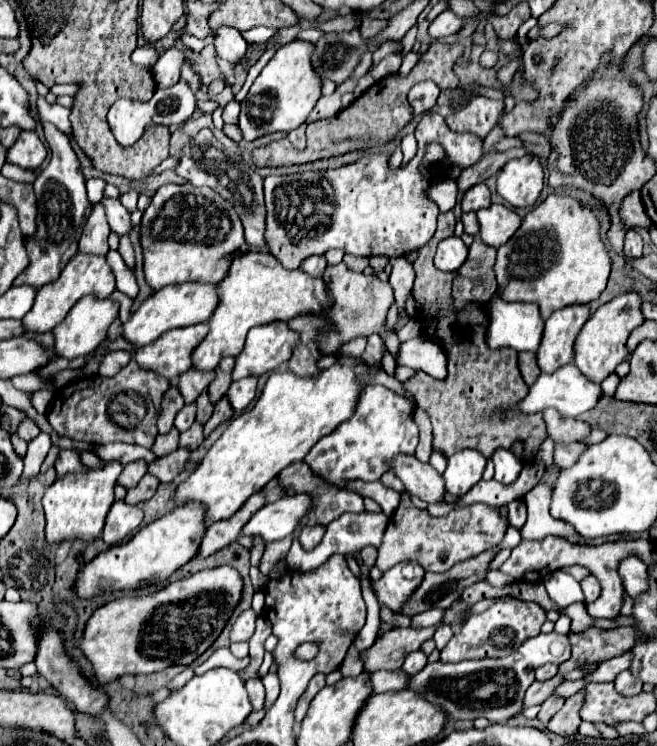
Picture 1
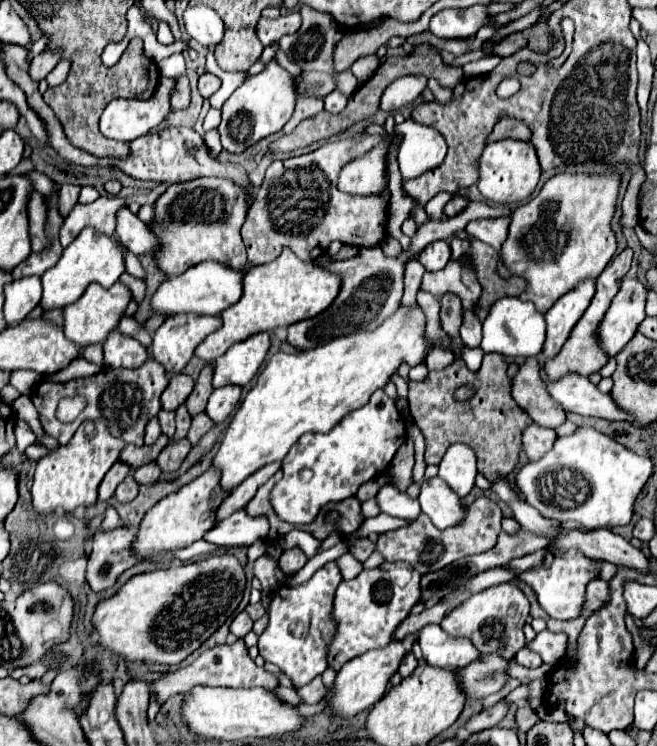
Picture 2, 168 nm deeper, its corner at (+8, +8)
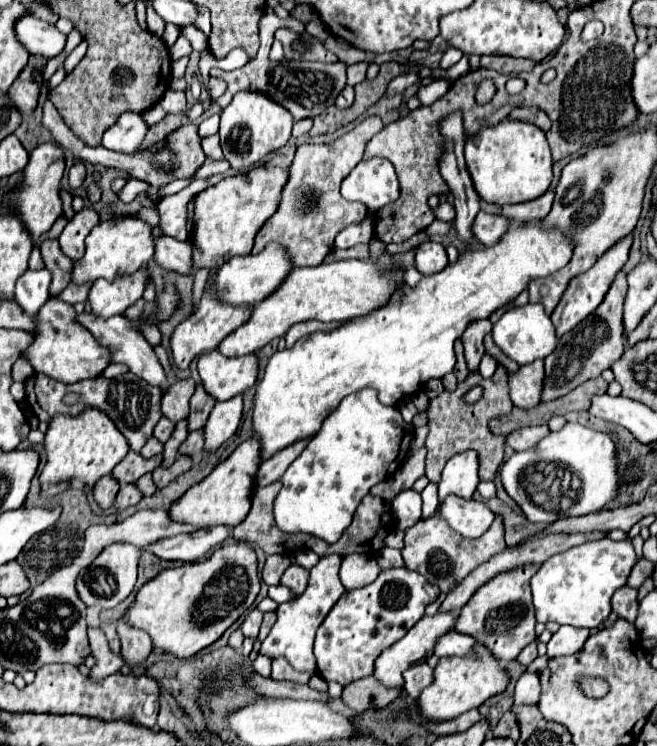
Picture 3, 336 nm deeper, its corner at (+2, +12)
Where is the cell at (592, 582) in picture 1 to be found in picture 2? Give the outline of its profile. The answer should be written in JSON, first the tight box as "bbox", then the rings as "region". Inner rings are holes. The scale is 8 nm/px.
{"bbox":[584,580,610,616],"region":[[[594,580],[588,584],[586,588],[586,612],[584,616],[588,616],[588,612],[594,612],[594,610],[600,610],[604,608],[608,602],[610,602],[610,588],[608,588],[608,582],[604,580]]]}

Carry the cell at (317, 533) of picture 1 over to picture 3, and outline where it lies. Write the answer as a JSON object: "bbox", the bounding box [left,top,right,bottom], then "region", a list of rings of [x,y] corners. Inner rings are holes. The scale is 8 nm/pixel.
{"bbox":[282,564,308,594],"region":[[[290,564],[288,568],[286,568],[286,572],[284,572],[284,576],[282,576],[282,584],[284,586],[288,586],[288,588],[292,588],[294,590],[294,594],[302,594],[304,592],[304,588],[306,588],[306,584],[308,584],[308,570],[306,568],[302,568],[302,566],[298,566],[298,564]]]}

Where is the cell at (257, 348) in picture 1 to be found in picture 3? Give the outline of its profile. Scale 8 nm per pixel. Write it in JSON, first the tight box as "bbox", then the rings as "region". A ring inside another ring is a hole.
{"bbox":[198,350,258,400],"region":[[[212,350],[202,354],[198,360],[202,384],[216,400],[230,400],[232,396],[242,394],[246,388],[252,388],[256,384],[258,370],[258,354],[226,358],[218,350]]]}

